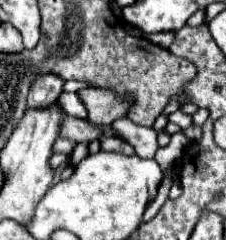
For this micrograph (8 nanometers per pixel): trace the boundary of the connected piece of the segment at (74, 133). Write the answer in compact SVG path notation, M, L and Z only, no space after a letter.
M65 115L65 127L61 127L61 137L67 137L67 139L81 143L81 141L99 139L101 133L95 129L95 125L91 121Z

